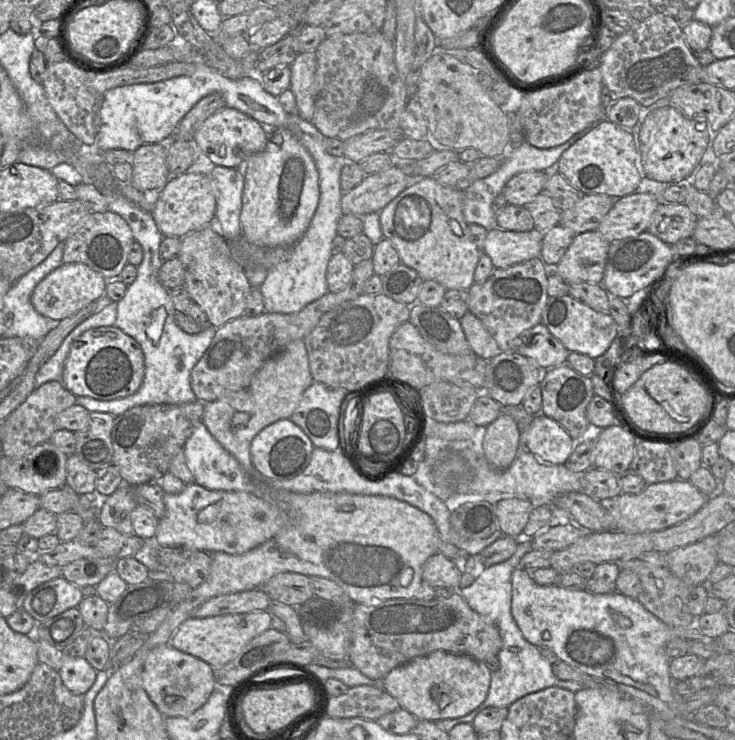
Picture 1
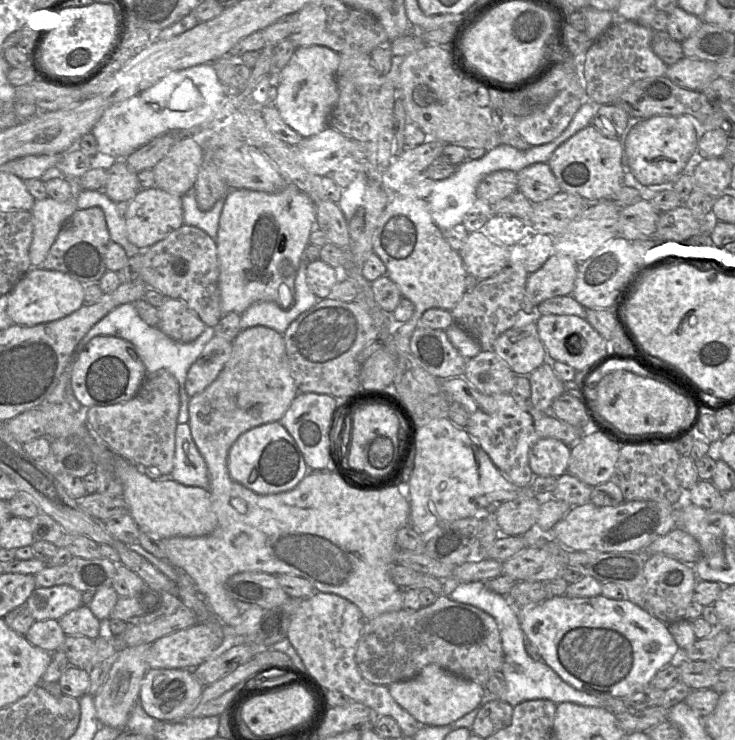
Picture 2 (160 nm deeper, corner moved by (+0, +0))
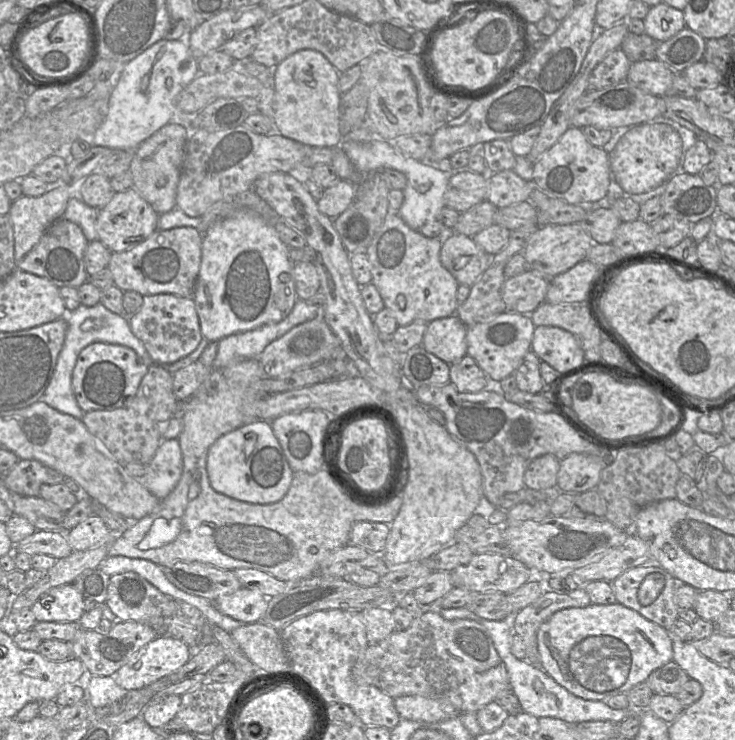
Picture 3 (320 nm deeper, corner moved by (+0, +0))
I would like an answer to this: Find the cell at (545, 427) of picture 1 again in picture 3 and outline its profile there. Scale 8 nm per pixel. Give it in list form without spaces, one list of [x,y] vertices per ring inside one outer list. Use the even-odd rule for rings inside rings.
[[[544,454],[535,458],[525,471],[525,487],[542,490],[556,486],[559,468],[560,459],[553,454]]]

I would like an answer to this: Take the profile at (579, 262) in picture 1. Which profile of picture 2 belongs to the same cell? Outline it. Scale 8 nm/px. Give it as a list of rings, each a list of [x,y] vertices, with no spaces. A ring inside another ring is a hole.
[[[554,253],[537,271],[529,274],[526,293],[534,305],[564,295],[572,295],[578,263],[571,257]]]

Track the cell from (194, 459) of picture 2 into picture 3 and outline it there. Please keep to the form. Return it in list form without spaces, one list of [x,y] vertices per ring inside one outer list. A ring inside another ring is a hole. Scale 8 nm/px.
[[[178,438],[163,440],[141,479],[144,486],[162,500],[173,491],[183,472],[183,457]]]

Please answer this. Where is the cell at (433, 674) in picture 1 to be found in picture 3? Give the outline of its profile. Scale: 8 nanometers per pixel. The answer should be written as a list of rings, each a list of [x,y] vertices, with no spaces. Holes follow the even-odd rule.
[[[419,695],[395,698],[394,705],[402,719],[412,721],[434,723],[462,714],[452,704],[443,699]]]

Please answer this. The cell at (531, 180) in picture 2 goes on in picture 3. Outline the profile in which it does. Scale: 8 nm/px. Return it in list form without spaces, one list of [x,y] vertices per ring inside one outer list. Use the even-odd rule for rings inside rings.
[[[514,170],[489,174],[488,181],[487,201],[498,209],[528,201],[535,187],[532,181],[522,179]]]

